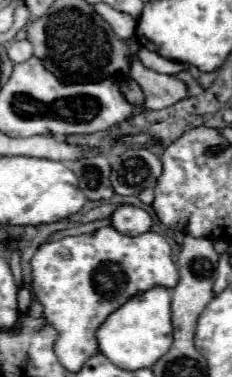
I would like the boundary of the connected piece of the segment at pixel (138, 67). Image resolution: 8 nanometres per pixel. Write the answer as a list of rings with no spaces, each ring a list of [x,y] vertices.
[[[134,60],[130,66],[130,78],[138,82],[144,94],[144,110],[162,110],[188,96],[188,86],[182,80],[148,70],[140,60]]]

